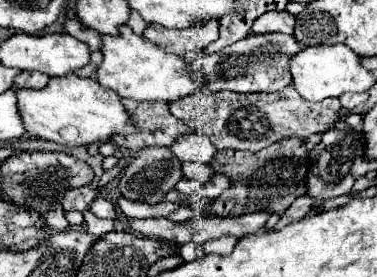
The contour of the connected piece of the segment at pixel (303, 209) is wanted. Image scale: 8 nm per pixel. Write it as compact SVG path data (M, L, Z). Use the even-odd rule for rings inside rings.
M304 195L304 197L298 197L288 209L286 209L286 213L280 217L280 221L276 223L276 231L280 231L282 227L286 227L288 223L294 223L294 221L298 221L298 219L302 219L302 217L306 217L308 213L310 213L310 207L314 205L314 199L312 197L308 197L308 195Z

